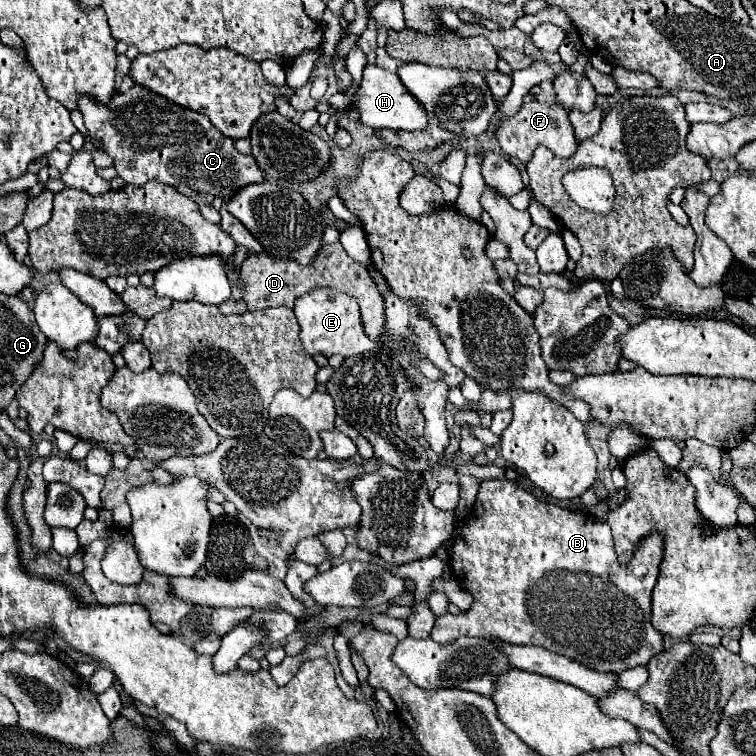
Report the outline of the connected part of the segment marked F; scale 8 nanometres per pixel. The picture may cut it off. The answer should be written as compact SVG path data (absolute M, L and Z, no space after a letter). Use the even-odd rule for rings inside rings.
M543 81L539 85L535 85L523 99L521 109L507 121L503 121L497 131L495 137L503 149L505 155L517 157L523 163L527 163L533 155L533 151L537 147L547 147L551 149L557 157L571 157L577 151L577 143L575 143L575 133L571 131L571 121L569 121L569 113L563 111L563 107L555 107L555 93L551 91L551 81Z

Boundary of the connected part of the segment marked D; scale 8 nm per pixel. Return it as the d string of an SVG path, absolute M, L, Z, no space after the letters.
M341 243L323 245L311 267L299 267L299 263L295 263L295 261L275 261L267 253L257 253L243 261L241 275L243 275L243 283L245 283L243 301L247 303L249 311L265 309L265 307L279 307L279 305L293 307L293 301L299 295L313 291L315 287L329 287L329 289L337 289L337 291L351 295L359 303L359 311L361 311L361 317L365 323L365 333L371 341L379 343L381 337L385 335L385 307L383 307L383 299L377 291L377 285L371 279L367 267L349 259L349 255Z

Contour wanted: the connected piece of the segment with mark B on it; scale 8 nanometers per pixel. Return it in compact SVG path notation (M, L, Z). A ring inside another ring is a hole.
M505 477L499 479L485 479L479 485L477 491L477 499L473 505L473 515L469 513L465 523L459 527L461 531L453 537L453 545L451 545L451 573L453 579L457 579L461 583L463 589L467 589L473 595L473 607L463 613L463 615L443 615L437 619L433 631L431 631L431 639L437 643L451 643L463 635L471 635L471 637L499 637L507 643L515 643L515 645L539 645L545 647L557 655L569 657L571 661L577 661L593 671L605 671L605 673L619 673L631 667L639 667L645 665L647 659L651 659L653 655L663 651L663 635L659 631L655 631L651 627L651 593L653 587L657 583L659 577L659 565L663 561L663 545L665 545L665 535L661 531L649 533L641 539L639 547L635 547L633 557L627 565L621 565L617 561L617 553L613 547L613 537L611 537L611 529L607 523L597 521L593 515L589 513L575 513L575 511L567 511L563 507L557 507L553 503L543 503L537 497L533 497L529 491L525 491L523 487L519 487L515 481L509 481Z

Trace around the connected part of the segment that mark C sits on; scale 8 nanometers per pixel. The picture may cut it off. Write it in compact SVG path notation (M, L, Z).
M133 85L127 93L113 95L109 105L83 97L79 99L79 111L83 113L91 137L103 141L105 153L115 159L119 177L129 185L145 185L155 179L165 185L185 183L195 191L205 191L213 197L221 195L227 201L247 183L265 181L255 159L251 155L241 155L233 147L233 139L217 131L205 115L161 99L161 95L145 87Z

